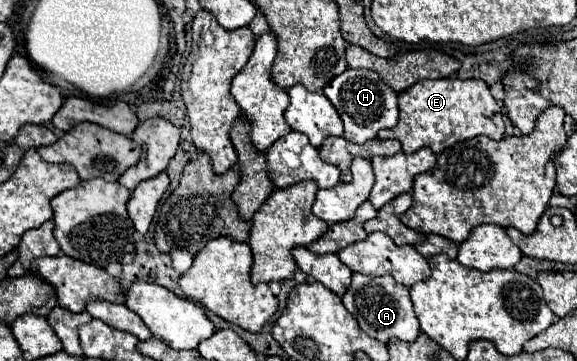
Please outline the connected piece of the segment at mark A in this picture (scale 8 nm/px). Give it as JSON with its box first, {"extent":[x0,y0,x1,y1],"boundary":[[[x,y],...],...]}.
{"extent":[343,274,421,344],"boundary":[[[353,274],[353,282],[343,294],[345,308],[353,314],[353,318],[359,322],[359,326],[375,340],[387,344],[391,338],[399,340],[417,340],[421,334],[421,326],[417,320],[417,314],[413,310],[413,302],[409,296],[409,288],[395,282],[391,276],[383,278],[371,278],[363,274]]]}

